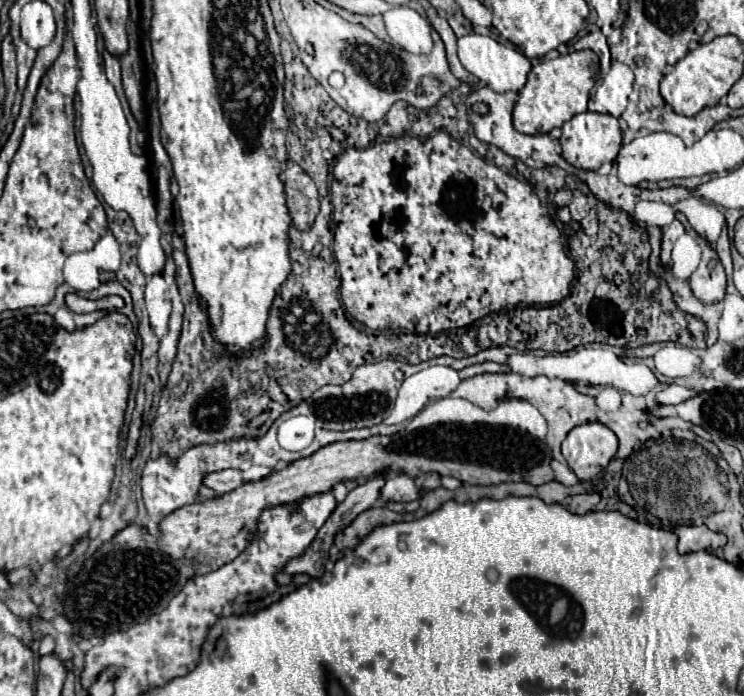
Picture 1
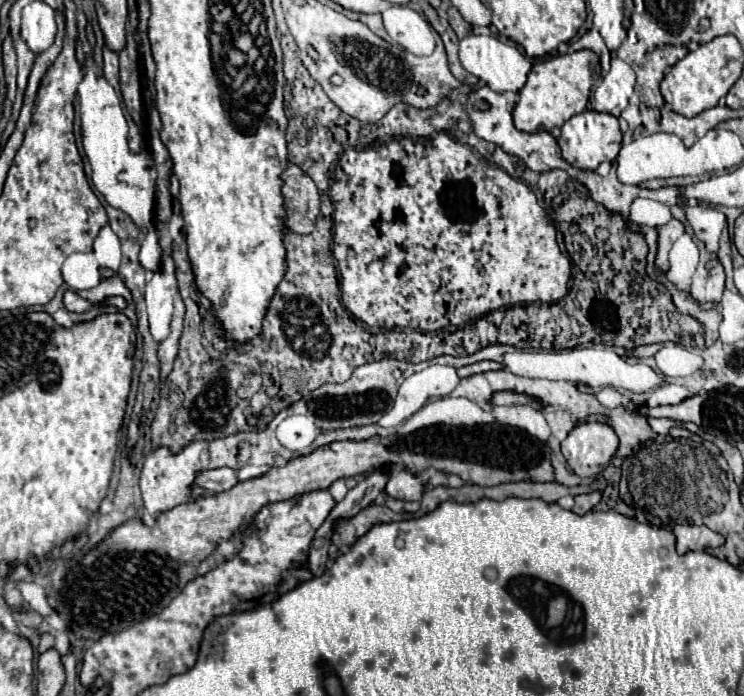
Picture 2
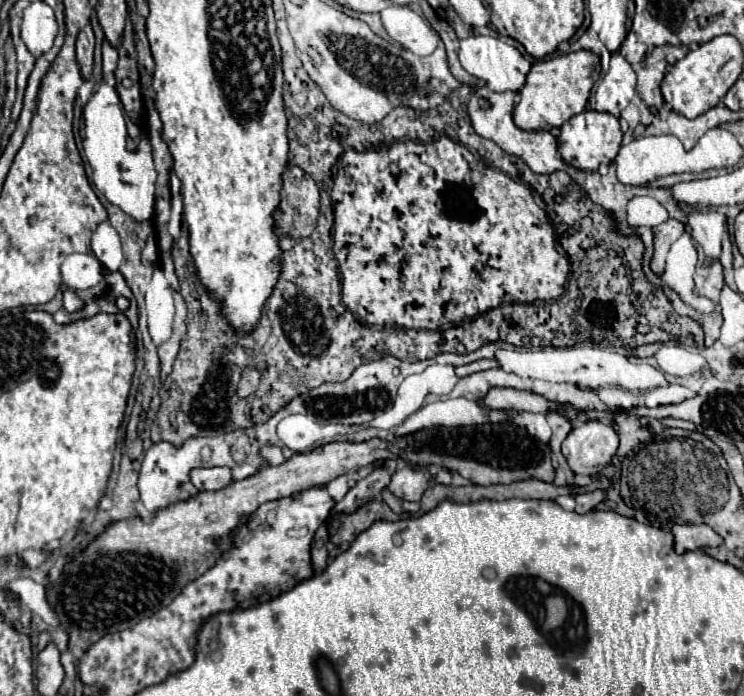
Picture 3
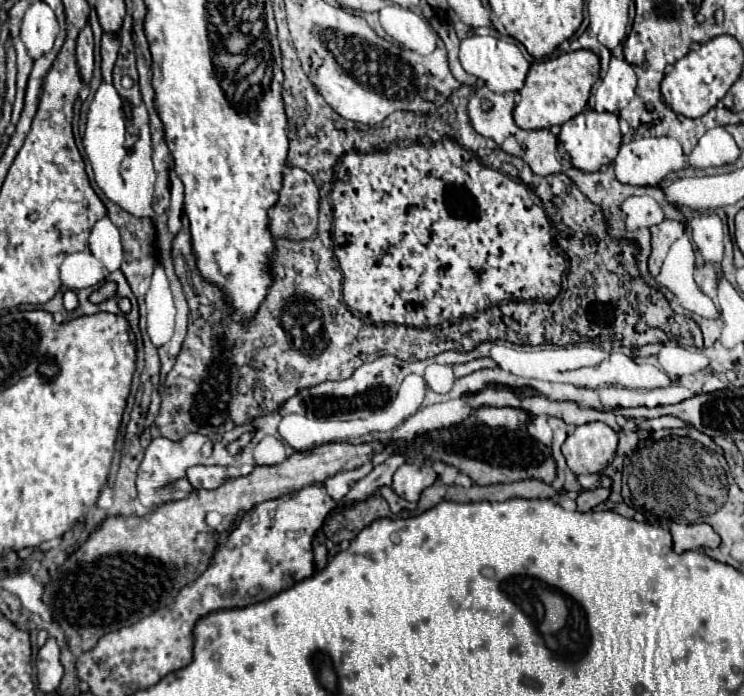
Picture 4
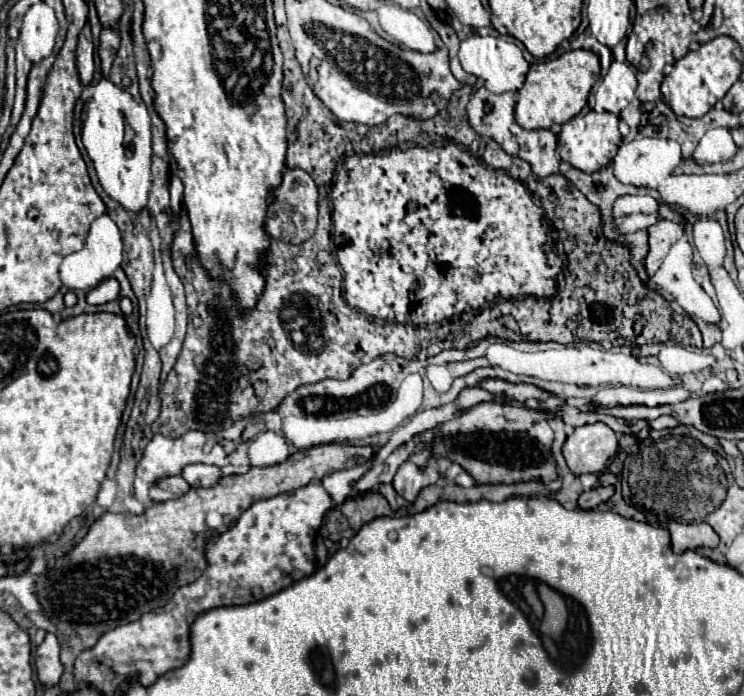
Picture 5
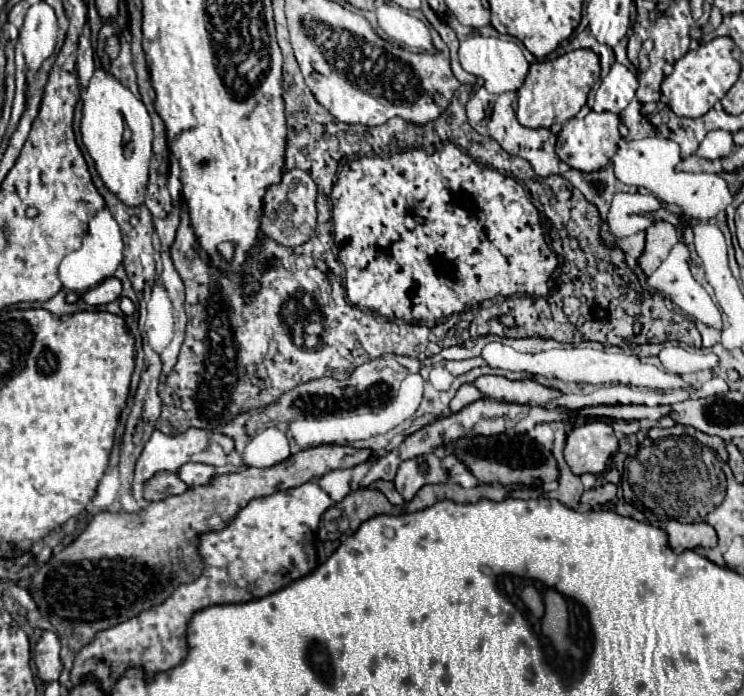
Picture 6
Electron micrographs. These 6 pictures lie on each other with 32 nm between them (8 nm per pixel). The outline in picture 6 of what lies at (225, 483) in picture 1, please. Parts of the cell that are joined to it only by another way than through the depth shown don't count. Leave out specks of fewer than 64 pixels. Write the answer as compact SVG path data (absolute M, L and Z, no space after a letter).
M184 464L178 468L176 476L180 480L184 480L188 486L202 486L202 484L208 484L208 480L214 476L214 468L208 466L208 464Z

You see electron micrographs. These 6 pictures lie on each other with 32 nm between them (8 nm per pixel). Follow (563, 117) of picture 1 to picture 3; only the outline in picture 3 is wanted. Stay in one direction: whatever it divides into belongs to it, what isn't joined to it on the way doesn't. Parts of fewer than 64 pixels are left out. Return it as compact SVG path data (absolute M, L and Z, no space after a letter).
M578 50L532 64L526 84L520 90L520 102L514 108L514 122L522 130L550 130L562 126L572 116L580 114L594 82L600 78L600 58L590 50Z

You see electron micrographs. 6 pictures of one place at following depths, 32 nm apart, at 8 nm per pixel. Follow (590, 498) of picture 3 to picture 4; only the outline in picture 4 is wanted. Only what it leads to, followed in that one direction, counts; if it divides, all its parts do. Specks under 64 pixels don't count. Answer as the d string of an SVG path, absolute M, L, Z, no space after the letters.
M610 488L586 490L586 492L582 492L582 494L576 498L578 510L580 510L580 512L588 512L588 510L592 510L594 506L598 506L600 502L606 502L608 496L610 496Z

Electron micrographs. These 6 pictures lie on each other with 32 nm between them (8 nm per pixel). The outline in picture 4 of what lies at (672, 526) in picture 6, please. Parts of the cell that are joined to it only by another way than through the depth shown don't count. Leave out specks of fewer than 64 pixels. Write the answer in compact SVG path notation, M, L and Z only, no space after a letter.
M672 524L670 532L676 554L720 546L720 536L708 524Z

